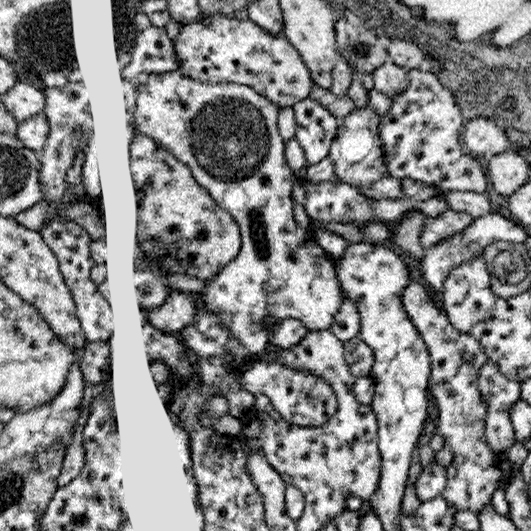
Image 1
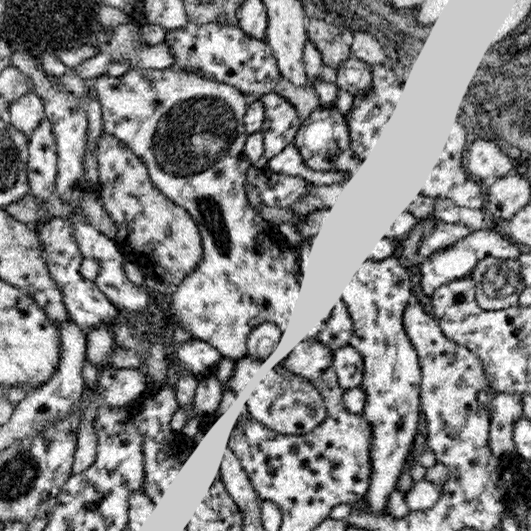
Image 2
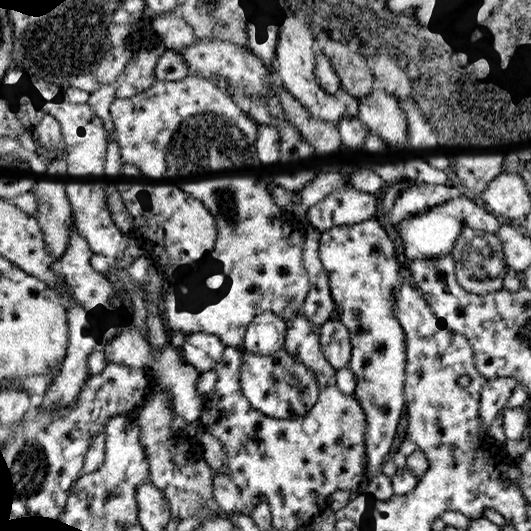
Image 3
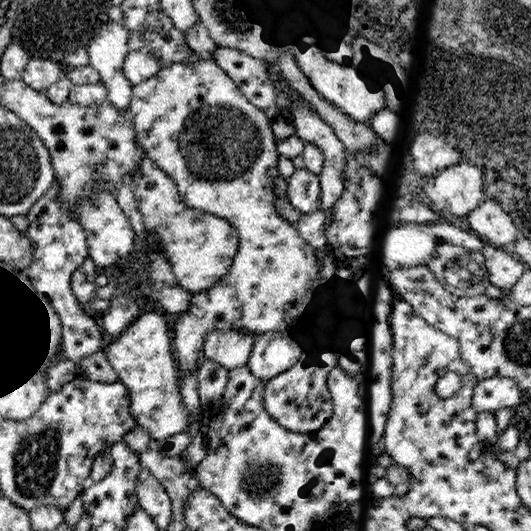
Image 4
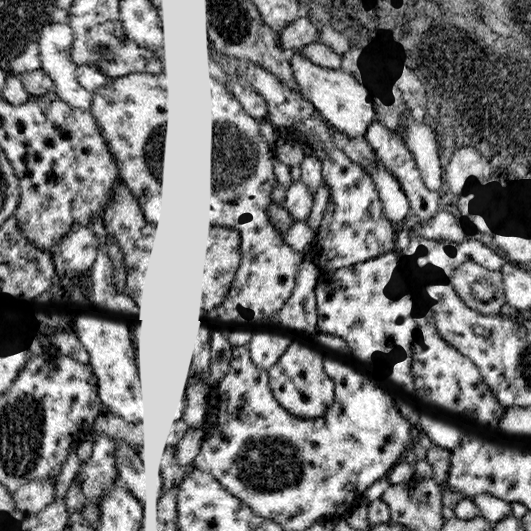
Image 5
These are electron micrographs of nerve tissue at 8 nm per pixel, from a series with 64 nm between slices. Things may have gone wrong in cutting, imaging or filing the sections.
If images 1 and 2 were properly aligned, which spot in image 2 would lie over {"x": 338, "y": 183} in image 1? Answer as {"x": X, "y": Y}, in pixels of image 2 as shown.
{"x": 299, "y": 173}

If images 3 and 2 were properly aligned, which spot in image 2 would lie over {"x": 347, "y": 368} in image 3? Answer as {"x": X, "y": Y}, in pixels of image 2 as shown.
{"x": 359, "y": 388}

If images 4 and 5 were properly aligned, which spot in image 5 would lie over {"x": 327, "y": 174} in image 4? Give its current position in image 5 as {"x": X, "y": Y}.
{"x": 325, "y": 183}

